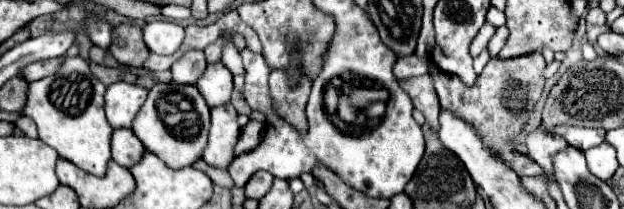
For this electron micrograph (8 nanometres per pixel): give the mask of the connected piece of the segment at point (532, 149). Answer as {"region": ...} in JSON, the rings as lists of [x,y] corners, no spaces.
{"region":[[[535,131],[527,137],[527,147],[529,147],[529,157],[535,159],[545,175],[553,179],[553,161],[551,157],[557,153],[557,151],[563,151],[565,147],[569,147],[569,143],[563,139],[563,137],[557,137],[557,135],[545,135],[543,131]]]}

